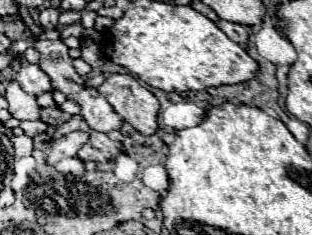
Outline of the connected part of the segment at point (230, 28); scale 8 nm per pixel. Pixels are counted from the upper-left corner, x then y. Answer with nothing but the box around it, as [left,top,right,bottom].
[216,20,248,46]

